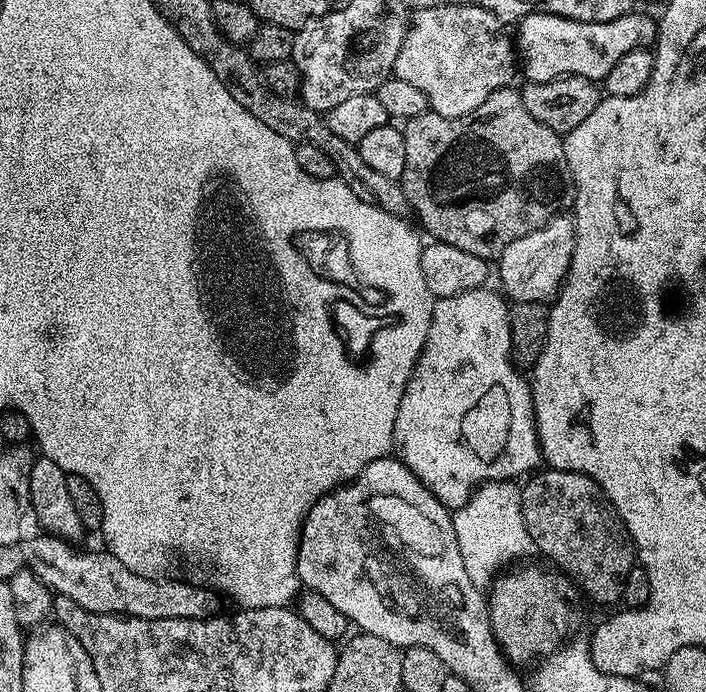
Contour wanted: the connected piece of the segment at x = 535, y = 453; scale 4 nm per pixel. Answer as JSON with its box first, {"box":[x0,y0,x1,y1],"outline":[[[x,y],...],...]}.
{"box":[392,286,542,510],"outline":[[[485,286],[474,290],[466,290],[453,296],[439,297],[433,303],[430,334],[426,338],[426,346],[414,366],[412,377],[408,379],[408,385],[404,387],[402,402],[398,406],[398,418],[394,418],[392,446],[395,459],[401,460],[449,510],[460,508],[482,484],[488,484],[492,480],[515,481],[516,476],[522,475],[523,472],[529,471],[528,473],[531,473],[533,470],[539,469],[542,464],[540,439],[536,433],[536,415],[532,409],[532,390],[529,381],[525,377],[524,380],[520,377],[523,376],[521,369],[516,367],[512,358],[510,318],[508,317],[509,305],[499,291],[496,291],[497,293],[491,292],[490,289],[491,287]]]}

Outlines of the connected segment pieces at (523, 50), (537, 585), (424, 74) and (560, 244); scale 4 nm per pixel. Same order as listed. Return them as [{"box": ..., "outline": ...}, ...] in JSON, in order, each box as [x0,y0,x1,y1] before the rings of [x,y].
[{"box":[516,11,658,83],"outline":[[[632,11],[606,23],[580,23],[558,15],[535,12],[517,23],[516,54],[518,64],[529,83],[554,81],[562,76],[580,76],[602,82],[615,63],[630,50],[651,47],[658,31],[657,21]]]},{"box":[486,562,574,665],"outline":[[[532,562],[501,571],[487,589],[486,596],[492,632],[504,649],[504,655],[512,662],[521,660],[524,664],[535,665],[541,658],[551,656],[569,639],[572,608],[568,603],[572,600],[574,585],[559,570],[528,563]]]},{"box":[394,2,514,118],"outline":[[[458,2],[454,6],[415,9],[410,16],[402,50],[398,50],[398,58],[394,62],[395,79],[411,82],[417,90],[422,90],[422,94],[426,94],[429,109],[442,114],[442,118],[469,116],[478,110],[478,106],[482,106],[482,102],[486,102],[486,98],[490,98],[490,94],[513,83],[514,40],[504,31],[506,28],[500,19],[487,12],[479,3]]]},{"box":[498,214,576,304],"outline":[[[568,214],[552,216],[538,230],[522,238],[514,238],[514,242],[510,242],[510,246],[506,246],[506,250],[502,250],[498,257],[501,284],[499,287],[503,295],[518,304],[551,301],[564,282],[575,245],[576,221]]]}]

